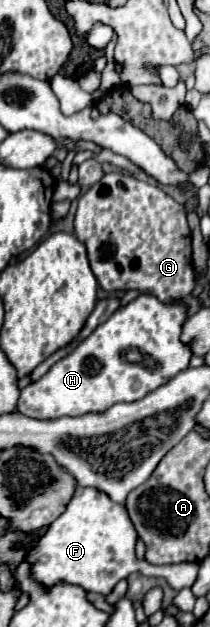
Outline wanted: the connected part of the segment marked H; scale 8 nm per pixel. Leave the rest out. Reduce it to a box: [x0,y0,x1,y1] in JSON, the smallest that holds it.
[18,294,194,420]

